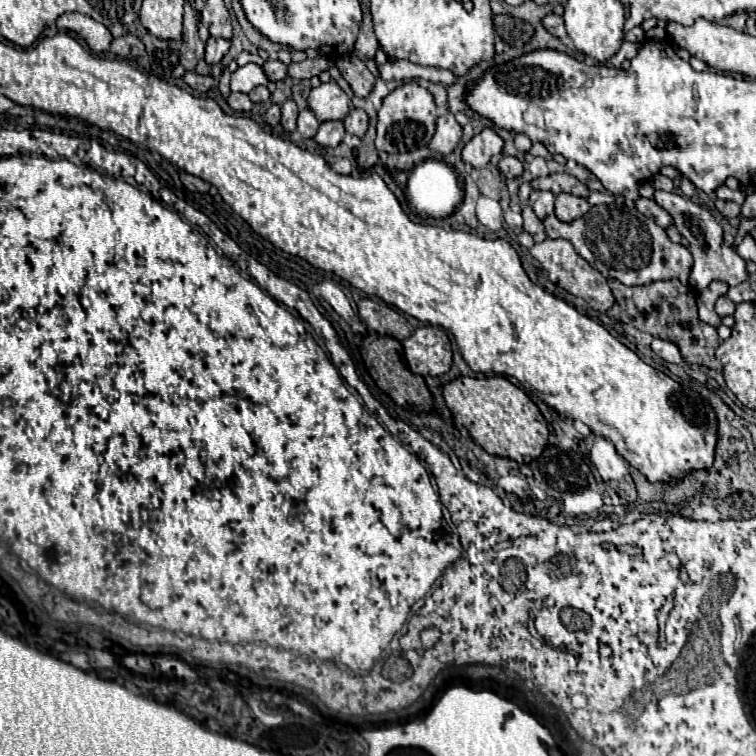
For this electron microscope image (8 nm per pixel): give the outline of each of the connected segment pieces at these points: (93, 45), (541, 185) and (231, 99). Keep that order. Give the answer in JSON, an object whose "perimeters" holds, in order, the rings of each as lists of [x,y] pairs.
{"perimeters":[[[[68,12],[68,14],[62,14],[58,20],[56,20],[58,28],[62,30],[72,30],[76,32],[80,38],[86,40],[86,44],[90,46],[90,50],[94,52],[106,52],[110,48],[110,42],[112,42],[112,34],[110,30],[92,20],[90,16],[84,16],[80,12]]],[[[550,174],[546,178],[534,178],[530,184],[534,190],[550,190],[554,194],[568,192],[568,194],[582,196],[582,198],[590,196],[590,188],[570,174]]],[[[230,94],[228,96],[228,104],[236,112],[250,112],[252,106],[254,106],[254,102],[250,100],[248,94]]]]}

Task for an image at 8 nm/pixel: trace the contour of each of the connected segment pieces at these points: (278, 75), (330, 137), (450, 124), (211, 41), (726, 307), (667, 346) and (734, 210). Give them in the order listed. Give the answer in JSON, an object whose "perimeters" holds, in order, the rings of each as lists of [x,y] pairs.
{"perimeters":[[[[266,60],[266,64],[262,68],[264,68],[266,76],[270,80],[274,80],[274,82],[284,80],[288,76],[288,66],[284,62],[280,62],[280,60]]],[[[330,120],[330,122],[322,122],[322,124],[320,124],[320,130],[318,130],[318,134],[314,136],[314,140],[316,140],[318,144],[322,144],[322,146],[334,148],[334,146],[338,146],[338,144],[342,142],[344,134],[346,134],[344,122],[342,122],[342,120]]],[[[446,112],[438,118],[438,124],[436,124],[436,134],[430,142],[430,148],[434,152],[440,152],[440,154],[450,154],[458,142],[462,140],[462,126],[456,122],[454,114],[452,112]]],[[[210,36],[206,42],[206,62],[208,64],[218,64],[226,52],[230,50],[230,40],[228,38],[214,38]]],[[[720,296],[720,298],[716,300],[716,312],[718,312],[720,316],[732,314],[732,312],[734,312],[734,308],[736,308],[736,304],[734,304],[728,296]]],[[[654,338],[650,348],[652,348],[652,352],[654,352],[656,356],[660,356],[660,358],[666,360],[666,362],[672,362],[672,364],[682,364],[682,362],[684,362],[678,346],[672,344],[672,342],[668,342],[668,340],[658,340],[658,338]]],[[[716,200],[716,210],[726,216],[726,218],[738,218],[742,214],[742,206],[736,202],[724,202],[724,200]]]]}

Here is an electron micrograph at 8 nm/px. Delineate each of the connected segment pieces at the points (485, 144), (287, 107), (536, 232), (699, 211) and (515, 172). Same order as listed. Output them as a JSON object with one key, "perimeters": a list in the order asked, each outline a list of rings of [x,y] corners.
{"perimeters":[[[[484,128],[480,134],[476,134],[462,150],[462,160],[472,164],[474,168],[482,168],[490,162],[494,154],[500,154],[504,146],[504,140],[492,130]]],[[[288,98],[282,104],[282,126],[286,132],[294,132],[296,130],[296,118],[298,118],[298,106],[292,98]]],[[[526,206],[526,208],[522,210],[522,216],[524,216],[524,230],[534,238],[534,242],[546,240],[544,224],[542,224],[542,220],[534,214],[534,210],[532,210],[530,206]]],[[[656,190],[654,192],[654,200],[672,216],[676,226],[684,226],[686,224],[686,240],[688,240],[688,250],[694,258],[694,266],[692,266],[692,274],[690,274],[690,286],[700,290],[704,286],[708,286],[712,280],[720,280],[728,286],[738,286],[742,282],[748,280],[748,270],[746,270],[746,262],[736,254],[734,248],[724,244],[724,234],[722,234],[722,226],[714,220],[714,216],[702,208],[700,204],[694,204],[690,198],[676,194],[676,192],[662,192]]],[[[502,156],[498,162],[498,170],[506,176],[506,178],[518,178],[522,174],[522,162],[514,156]]]]}

